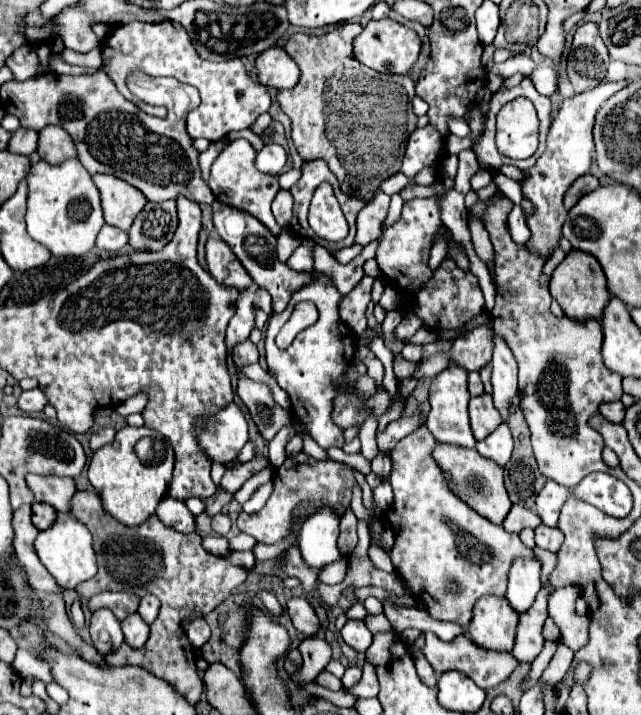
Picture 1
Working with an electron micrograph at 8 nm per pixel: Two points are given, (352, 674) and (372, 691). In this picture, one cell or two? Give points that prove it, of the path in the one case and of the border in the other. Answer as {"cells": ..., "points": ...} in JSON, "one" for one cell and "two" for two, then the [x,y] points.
{"cells":"two","points":[[344,687],[351,688],[361,680],[363,674],[362,667]]}

